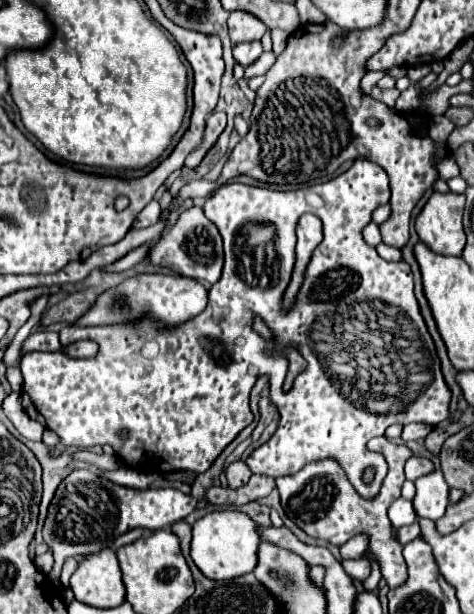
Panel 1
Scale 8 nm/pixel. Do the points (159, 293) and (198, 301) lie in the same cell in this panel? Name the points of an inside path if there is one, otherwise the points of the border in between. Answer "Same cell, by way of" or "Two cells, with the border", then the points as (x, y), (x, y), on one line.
Same cell, by way of (163, 293)

